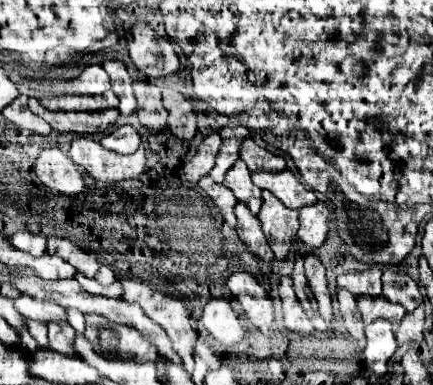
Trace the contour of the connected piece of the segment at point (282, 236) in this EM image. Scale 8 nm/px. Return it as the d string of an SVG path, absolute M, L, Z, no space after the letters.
M263 191L263 205L257 217L271 247L289 245L297 239L297 211L281 205L281 201L273 197L273 193Z

